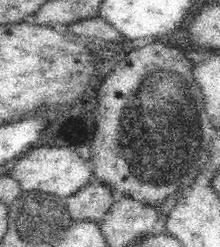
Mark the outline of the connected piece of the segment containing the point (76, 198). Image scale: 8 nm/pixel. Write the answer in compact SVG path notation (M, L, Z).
M94 178L87 186L83 186L77 194L63 200L67 219L75 224L93 222L101 225L107 212L116 202L116 195Z

